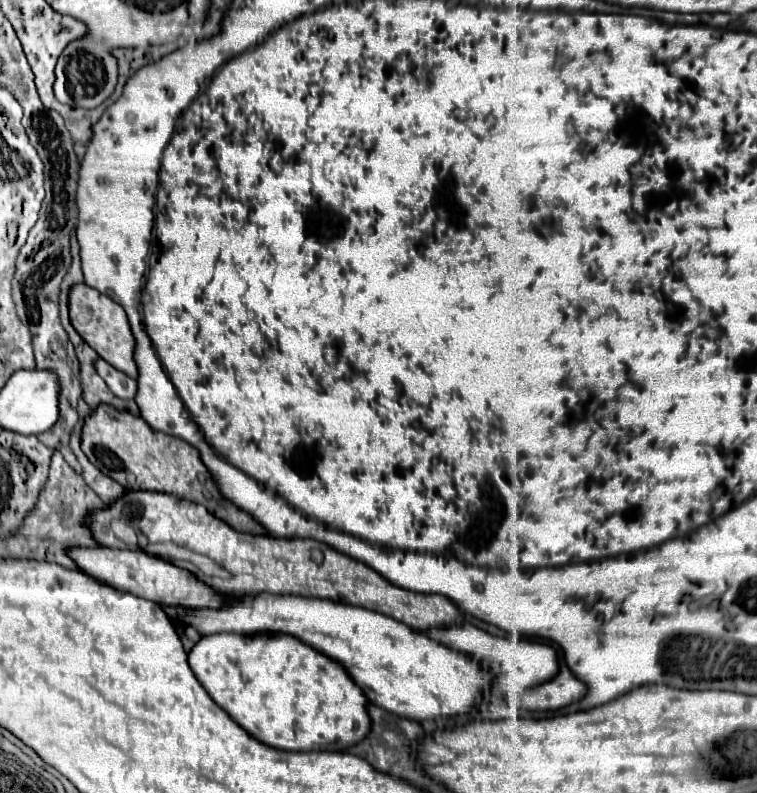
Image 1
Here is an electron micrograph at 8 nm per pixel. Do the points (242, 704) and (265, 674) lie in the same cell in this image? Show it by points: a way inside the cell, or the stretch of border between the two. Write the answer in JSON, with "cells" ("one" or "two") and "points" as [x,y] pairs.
{"cells":"one","points":[[252,699]]}

